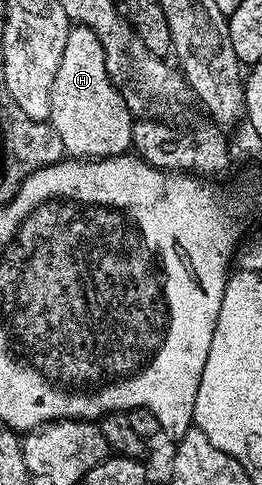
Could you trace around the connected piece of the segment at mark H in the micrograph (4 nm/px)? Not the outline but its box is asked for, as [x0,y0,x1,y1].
[48,24,134,159]

